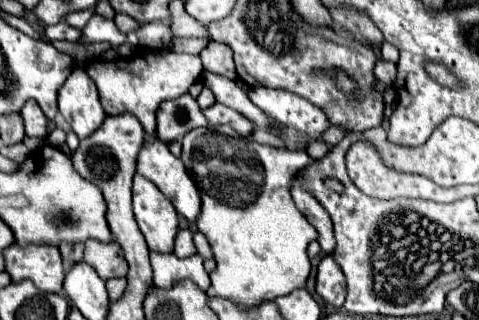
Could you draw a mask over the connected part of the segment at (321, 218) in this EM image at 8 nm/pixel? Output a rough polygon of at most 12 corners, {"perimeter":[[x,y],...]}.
{"perimeter":[[293,184],[293,200],[319,232],[325,254],[335,248],[331,216],[325,208]]}

